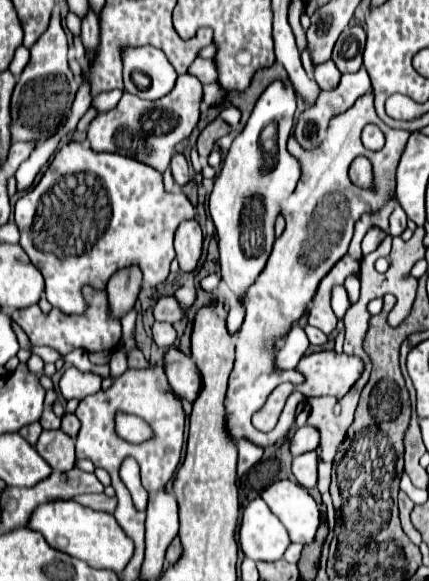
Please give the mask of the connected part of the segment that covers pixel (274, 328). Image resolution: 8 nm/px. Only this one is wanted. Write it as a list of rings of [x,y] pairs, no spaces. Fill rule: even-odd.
[[[373,91],[357,99],[357,103],[345,111],[343,115],[337,115],[329,125],[329,137],[325,145],[317,151],[305,151],[297,145],[293,137],[289,137],[287,149],[293,157],[301,163],[301,179],[293,191],[293,195],[285,201],[281,213],[285,215],[287,227],[283,235],[275,241],[273,253],[247,293],[247,315],[237,331],[237,357],[235,367],[229,377],[229,389],[227,389],[227,429],[235,441],[241,437],[247,437],[249,441],[267,447],[275,445],[277,439],[285,437],[289,429],[295,423],[295,417],[305,407],[305,395],[293,391],[287,399],[283,413],[279,417],[279,423],[273,431],[261,433],[251,425],[251,415],[263,407],[269,393],[279,383],[303,383],[303,375],[297,371],[277,371],[273,369],[273,359],[277,353],[277,341],[279,337],[285,337],[289,327],[305,313],[305,305],[313,299],[319,281],[329,273],[329,269],[347,253],[353,225],[355,221],[367,213],[377,211],[383,207],[383,203],[395,195],[395,181],[389,181],[395,173],[397,161],[401,157],[401,151],[409,139],[409,131],[391,129],[381,119],[377,119],[375,107],[373,107]],[[367,123],[375,123],[385,133],[385,147],[381,151],[369,151],[361,143],[361,131]],[[355,157],[367,157],[373,161],[373,185],[369,189],[361,189],[351,183],[347,171]]]

